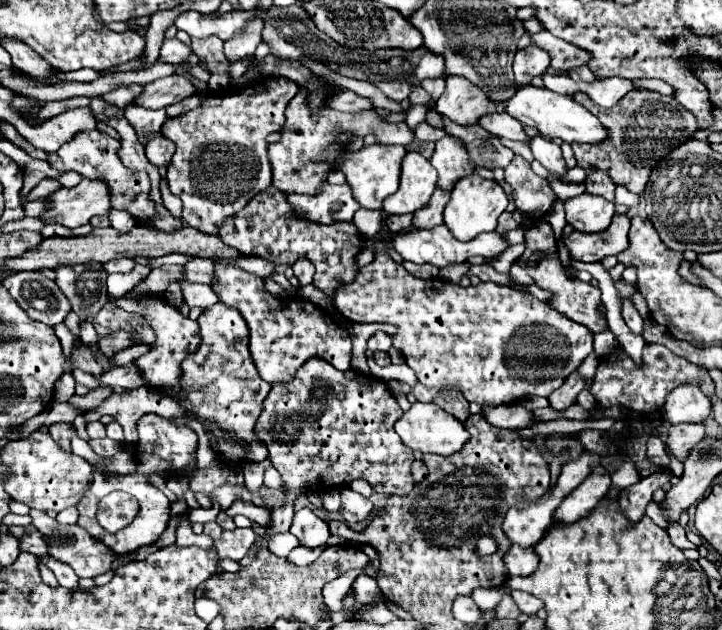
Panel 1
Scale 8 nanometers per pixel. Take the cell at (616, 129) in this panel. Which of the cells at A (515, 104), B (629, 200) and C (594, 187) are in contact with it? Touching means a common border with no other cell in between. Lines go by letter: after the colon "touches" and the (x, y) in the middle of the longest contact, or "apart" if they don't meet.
A: touches (596, 118)
B: touches (628, 189)
C: touches (606, 174)

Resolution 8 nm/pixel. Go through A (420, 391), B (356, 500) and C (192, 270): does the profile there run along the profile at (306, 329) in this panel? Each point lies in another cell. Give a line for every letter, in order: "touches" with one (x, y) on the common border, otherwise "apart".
A: apart
B: apart
C: touches (212, 273)

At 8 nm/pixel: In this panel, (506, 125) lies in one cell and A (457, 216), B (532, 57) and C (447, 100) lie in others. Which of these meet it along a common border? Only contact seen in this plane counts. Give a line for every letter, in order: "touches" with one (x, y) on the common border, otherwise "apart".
A: apart
B: apart
C: touches (485, 115)

